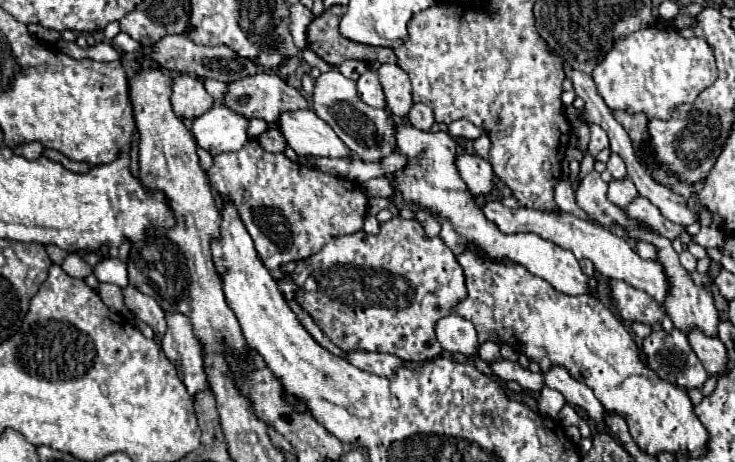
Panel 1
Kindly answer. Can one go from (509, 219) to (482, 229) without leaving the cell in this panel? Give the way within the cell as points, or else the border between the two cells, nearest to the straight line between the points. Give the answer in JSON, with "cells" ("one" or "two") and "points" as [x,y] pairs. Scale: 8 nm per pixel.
{"cells":"two","points":[[482,207],[483,214],[505,234],[534,232],[541,236],[541,238],[573,252],[578,260]]}

